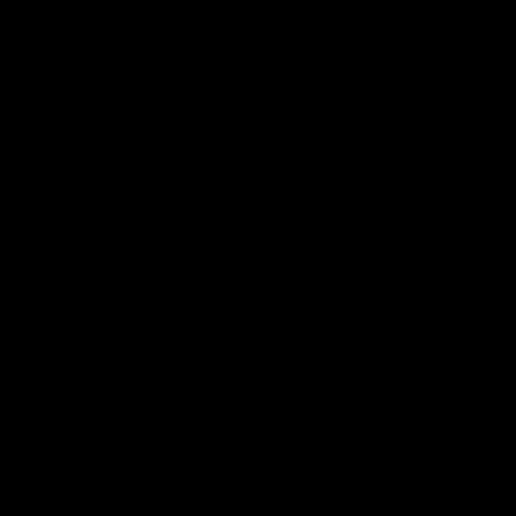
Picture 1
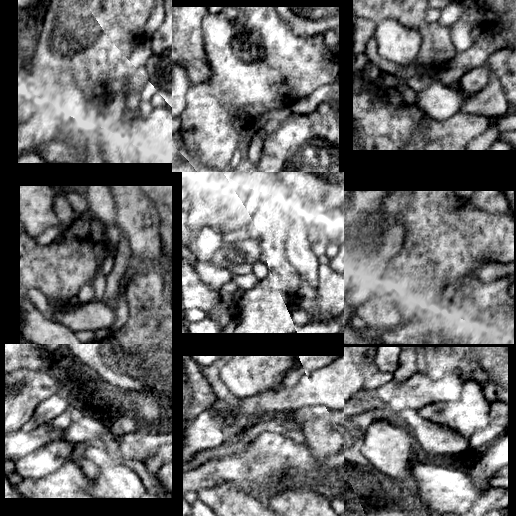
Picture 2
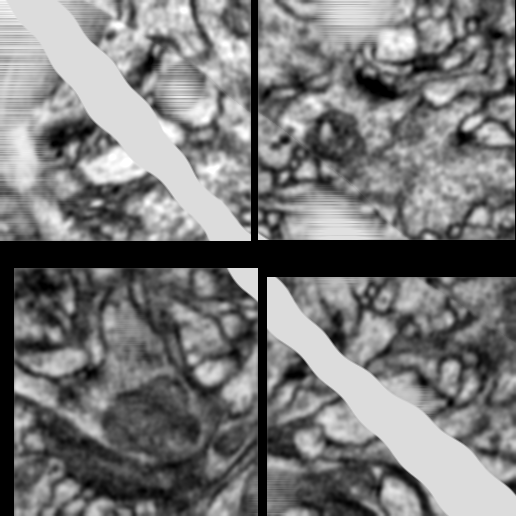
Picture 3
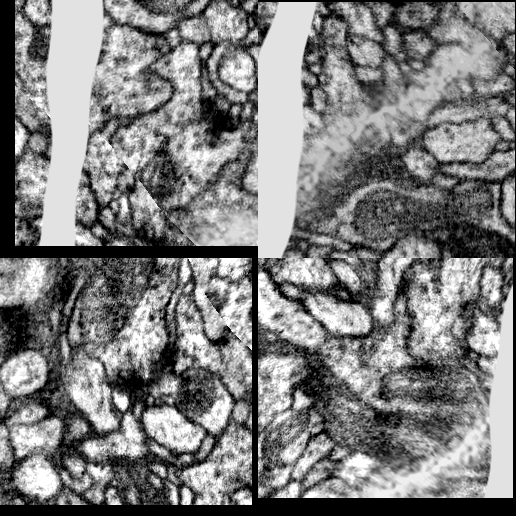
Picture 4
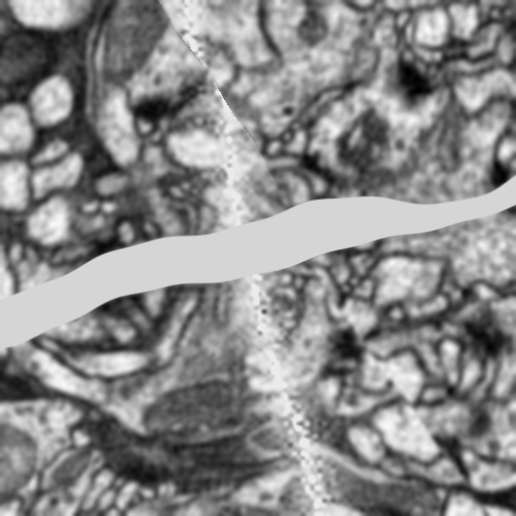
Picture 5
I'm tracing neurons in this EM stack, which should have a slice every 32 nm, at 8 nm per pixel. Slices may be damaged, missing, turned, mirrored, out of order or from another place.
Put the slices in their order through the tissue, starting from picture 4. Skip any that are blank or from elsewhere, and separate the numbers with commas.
4, 5, 3, 2

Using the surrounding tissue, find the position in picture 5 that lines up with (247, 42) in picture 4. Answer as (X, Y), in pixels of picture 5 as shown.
(446, 1)

